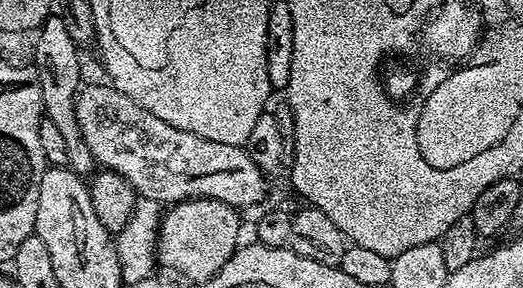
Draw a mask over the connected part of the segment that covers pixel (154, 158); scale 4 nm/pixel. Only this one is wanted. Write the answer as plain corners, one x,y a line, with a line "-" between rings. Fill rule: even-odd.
85,83
76,95
77,122
90,153
101,169
117,172
126,183
136,191
137,197
155,200
161,206
181,204
183,200
217,200
226,202
232,208
245,210
256,204
268,192
266,173
250,158
244,146
226,142
210,142
154,118
150,110
142,110
134,98
126,98
111,83

